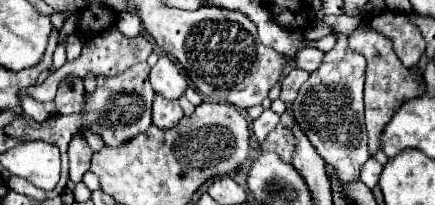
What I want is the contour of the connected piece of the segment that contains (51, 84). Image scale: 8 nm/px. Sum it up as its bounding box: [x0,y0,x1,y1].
[20,26,152,102]

